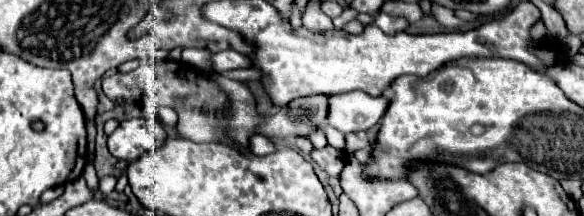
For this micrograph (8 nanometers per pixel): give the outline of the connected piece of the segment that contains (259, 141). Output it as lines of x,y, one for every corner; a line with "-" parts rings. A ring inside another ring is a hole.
253,135
250,139
250,151
254,155
266,155
266,153
278,151
278,145
264,135

